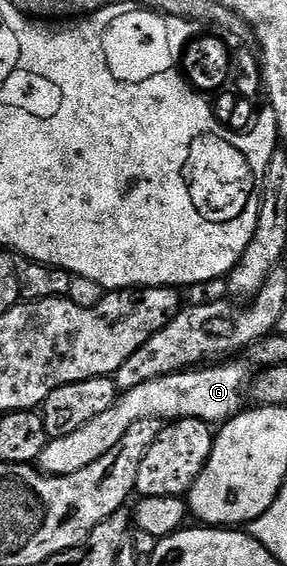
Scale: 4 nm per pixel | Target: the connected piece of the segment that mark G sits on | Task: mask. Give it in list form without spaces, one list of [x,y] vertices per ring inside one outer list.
[[[231,360],[226,362],[229,363],[225,366],[209,364],[204,368],[188,368],[179,371],[178,374],[166,374],[157,380],[149,380],[149,384],[139,384],[137,388],[120,393],[113,408],[101,412],[101,416],[97,416],[96,419],[89,420],[83,428],[76,430],[72,435],[50,439],[38,460],[40,469],[44,473],[53,475],[72,475],[73,472],[79,472],[81,469],[87,468],[89,464],[95,463],[101,456],[105,456],[105,452],[113,452],[113,448],[117,448],[117,444],[121,444],[121,436],[125,436],[125,432],[129,432],[129,428],[133,428],[133,424],[138,424],[140,420],[159,420],[164,424],[170,424],[178,422],[180,418],[192,418],[202,422],[222,424],[234,418],[244,409],[243,398],[245,402],[249,374],[247,378],[247,370],[241,363],[231,363]]]

